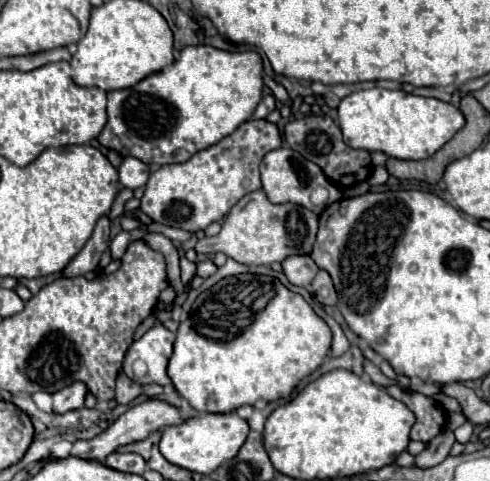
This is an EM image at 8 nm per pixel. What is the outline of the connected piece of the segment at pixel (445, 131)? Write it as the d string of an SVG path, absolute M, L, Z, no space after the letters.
M379 86L351 92L341 100L337 112L343 140L347 146L363 148L367 152L379 150L399 160L429 158L445 142L449 142L465 124L463 114L453 104Z

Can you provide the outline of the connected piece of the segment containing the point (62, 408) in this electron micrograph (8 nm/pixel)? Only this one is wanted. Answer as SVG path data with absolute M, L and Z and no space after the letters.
M73 382L69 386L65 386L63 390L59 392L53 392L51 398L53 398L53 412L55 414L65 414L69 410L77 410L83 406L83 400L85 400L85 384L83 382Z

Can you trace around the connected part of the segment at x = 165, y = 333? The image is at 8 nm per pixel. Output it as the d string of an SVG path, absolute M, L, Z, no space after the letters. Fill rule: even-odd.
M163 324L153 326L139 340L135 340L131 344L131 348L127 350L125 360L123 360L123 372L131 380L139 382L141 386L145 386L145 384L161 384L161 386L171 384L171 380L167 376L167 360L173 352L173 340L175 340L175 334L169 332ZM135 360L143 360L147 364L147 374L141 378L137 378L133 374Z

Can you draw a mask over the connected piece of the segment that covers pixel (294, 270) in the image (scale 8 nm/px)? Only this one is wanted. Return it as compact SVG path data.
M293 256L285 258L283 272L287 274L287 280L295 286L309 286L317 274L319 266L311 260L311 256Z

